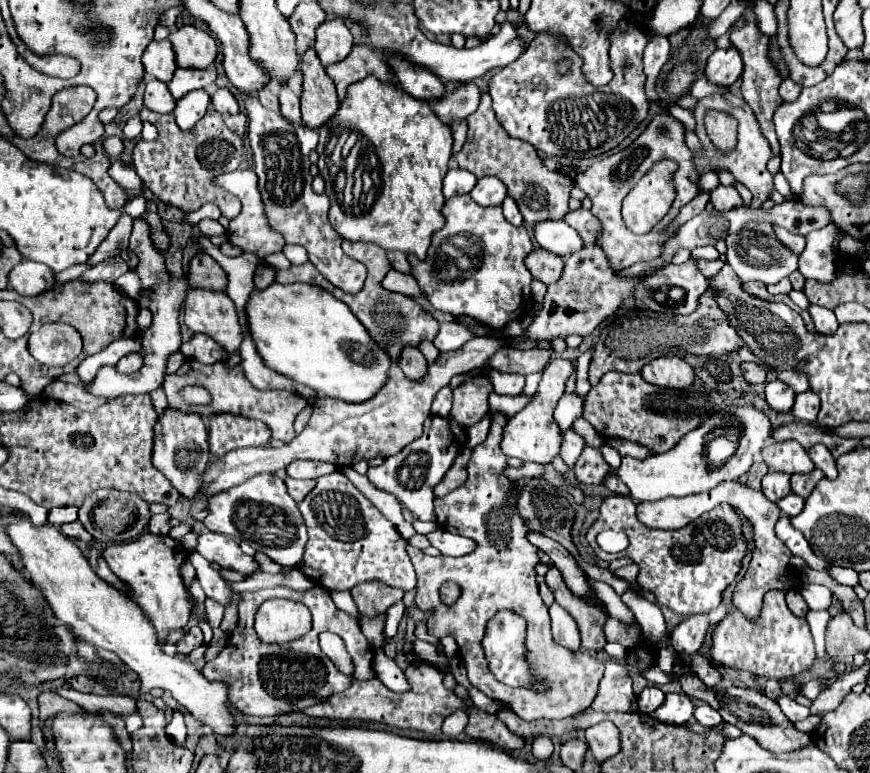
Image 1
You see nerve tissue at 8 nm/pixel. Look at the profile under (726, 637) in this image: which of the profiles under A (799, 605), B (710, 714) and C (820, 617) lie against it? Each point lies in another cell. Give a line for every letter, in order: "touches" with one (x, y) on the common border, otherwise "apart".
A: touches (790, 609)
B: apart
C: touches (811, 635)

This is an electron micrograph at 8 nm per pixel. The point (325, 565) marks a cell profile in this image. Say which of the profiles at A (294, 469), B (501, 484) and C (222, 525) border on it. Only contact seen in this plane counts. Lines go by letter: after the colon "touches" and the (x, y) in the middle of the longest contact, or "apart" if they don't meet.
A: touches (327, 474)
B: touches (406, 552)
C: touches (307, 533)

